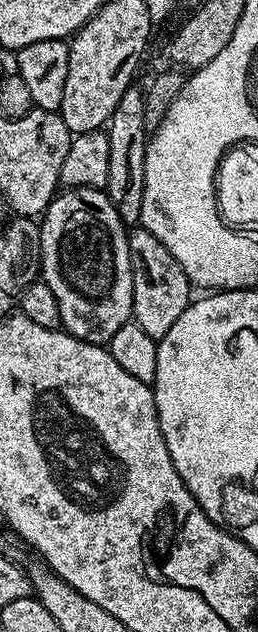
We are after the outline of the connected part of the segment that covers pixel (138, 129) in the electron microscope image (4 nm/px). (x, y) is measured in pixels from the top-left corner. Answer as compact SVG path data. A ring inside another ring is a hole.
M133 85L122 93L122 101L114 109L106 132L110 143L109 179L106 186L118 217L126 225L139 224L142 213L142 193L144 192L144 174L146 173L146 149L150 138L144 129L144 92Z

